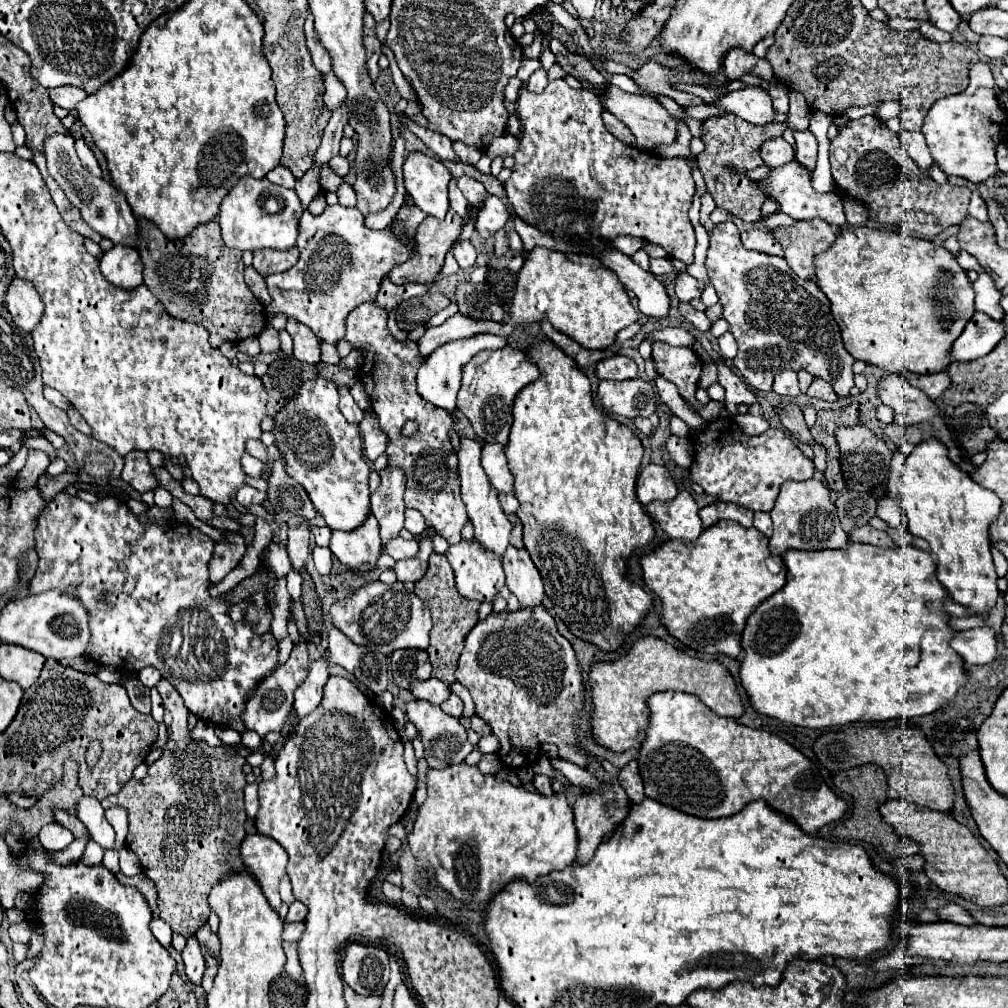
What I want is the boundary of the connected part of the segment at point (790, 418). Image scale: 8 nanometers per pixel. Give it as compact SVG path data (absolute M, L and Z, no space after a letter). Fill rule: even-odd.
M786 403L782 409L776 409L782 425L790 431L790 435L800 441L800 443L806 443L806 445L814 445L814 439L804 423L804 415L800 411L800 407L796 403Z

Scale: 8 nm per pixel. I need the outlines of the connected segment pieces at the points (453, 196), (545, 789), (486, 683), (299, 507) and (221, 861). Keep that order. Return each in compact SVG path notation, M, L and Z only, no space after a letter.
M452 177L452 181L448 183L448 199L450 199L450 207L460 215L466 217L468 215L468 201L464 199L464 195L460 193L460 189L456 187L456 179Z
M534 775L532 785L534 785L536 791L542 793L542 795L552 795L552 793L554 793L552 787L550 787L550 777L548 777L548 775Z
M542 607L518 609L502 613L490 613L486 619L468 633L464 643L464 653L460 655L458 681L470 691L476 705L476 715L482 717L490 727L492 735L500 741L500 759L508 767L522 767L540 753L542 743L558 745L558 757L572 761L580 767L588 765L586 755L576 747L576 721L584 711L584 683L582 673L574 655L572 645L558 633L554 617Z
M274 461L268 477L268 495L266 499L270 501L274 509L274 523L272 527L272 541L278 545L286 545L286 531L288 531L288 519L290 517L304 517L304 519L314 519L318 513L308 501L308 495L292 477L284 473L284 463Z
M162 679L156 685L162 707L164 707L164 723L168 727L168 741L164 745L164 753L158 761L150 765L148 775L142 781L130 779L120 793L103 801L103 808L107 810L114 805L128 809L128 835L126 835L126 847L134 851L140 857L142 871L156 883L158 887L158 907L160 917L172 927L174 933L180 933L184 937L190 937L196 933L196 929L206 923L210 907L208 907L208 893L210 889L220 883L226 875L240 873L242 861L240 861L240 843L246 837L244 821L244 773L242 765L246 763L242 755L236 753L234 747L220 745L210 747L204 741L194 741L190 737L186 717L188 709L182 703L180 693Z

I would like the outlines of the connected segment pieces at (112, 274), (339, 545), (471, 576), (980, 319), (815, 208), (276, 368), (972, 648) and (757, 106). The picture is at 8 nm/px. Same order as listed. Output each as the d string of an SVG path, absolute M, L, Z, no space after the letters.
M114 245L102 255L100 273L122 289L134 289L142 283L142 261L138 249L130 245Z
M370 513L368 519L354 531L332 531L330 551L344 563L350 571L368 563L374 565L380 555L380 535L378 521Z
M462 539L460 543L450 545L446 551L446 557L454 569L454 575L456 575L456 589L466 599L494 601L500 587L504 587L504 571L502 571L500 557L496 553L490 553L488 549L484 549L476 539L472 539L472 541Z
M974 313L962 335L954 341L950 355L956 361L970 361L984 357L1000 343L1002 337L1004 337L1004 327L1000 321L984 313Z
M790 161L788 165L770 169L770 173L764 179L758 179L756 185L766 193L766 197L780 203L780 211L784 211L786 215L790 215L794 219L816 219L818 217L818 219L824 219L826 223L836 225L836 227L846 225L842 199L838 195L816 193L810 185L810 173L806 169L800 169L800 165L796 165L796 161Z
M296 357L270 363L268 373L262 377L262 385L268 393L266 413L274 417L276 411L280 411L280 407L286 405L296 395L296 389L300 389L304 381L316 375L318 371L314 365L298 361Z
M990 627L954 633L950 647L962 657L964 665L986 665L996 659L996 637Z
M746 87L740 91L732 91L720 101L716 101L716 105L724 109L726 113L734 113L752 125L768 125L776 121L786 121L786 115L774 113L768 93L760 87Z

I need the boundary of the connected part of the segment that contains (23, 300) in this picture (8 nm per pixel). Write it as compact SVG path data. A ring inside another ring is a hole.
M14 277L6 291L6 309L10 311L14 323L26 333L30 333L36 327L40 315L44 313L44 305L38 291L30 281L20 277Z

